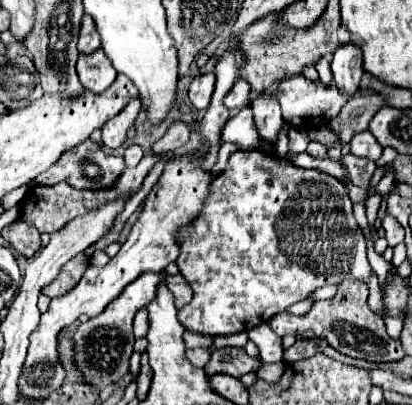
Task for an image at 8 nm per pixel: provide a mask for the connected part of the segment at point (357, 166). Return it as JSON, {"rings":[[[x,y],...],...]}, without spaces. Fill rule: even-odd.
{"rings":[[[346,155],[344,157],[344,167],[346,167],[346,171],[348,171],[354,185],[368,187],[368,181],[370,181],[374,169],[376,169],[376,163],[360,159],[356,155]]]}

